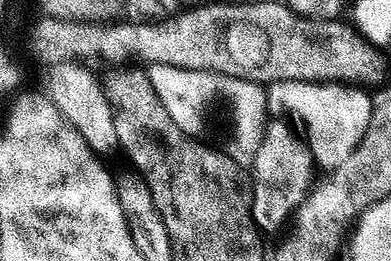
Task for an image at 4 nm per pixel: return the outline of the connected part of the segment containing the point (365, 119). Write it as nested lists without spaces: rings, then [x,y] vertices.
[[[274,83],[267,91],[270,112],[294,111],[305,126],[303,138],[314,160],[336,161],[347,157],[363,137],[369,124],[373,101],[368,90],[343,83]]]

